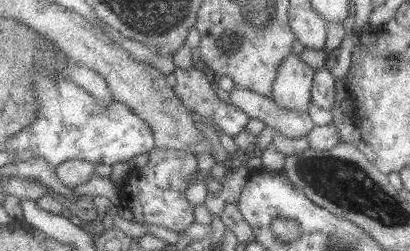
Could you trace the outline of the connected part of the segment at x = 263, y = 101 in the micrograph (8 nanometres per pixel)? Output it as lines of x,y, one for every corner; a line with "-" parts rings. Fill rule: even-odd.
236,88
230,93
231,103
237,105
253,119
264,121
274,128
276,134
289,138
309,136
317,123
308,112
281,108
273,98
265,97
255,91

